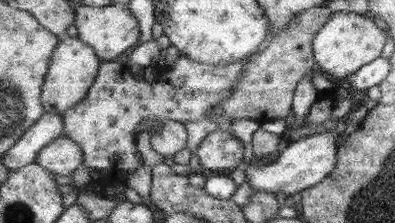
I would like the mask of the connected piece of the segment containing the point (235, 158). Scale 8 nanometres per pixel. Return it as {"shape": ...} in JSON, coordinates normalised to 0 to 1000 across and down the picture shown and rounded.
{"shape":[[[552,574],[544,592],[529,596],[494,677],[494,704],[511,744],[532,767],[592,762],[605,749],[615,717],[615,641],[580,587]]]}

